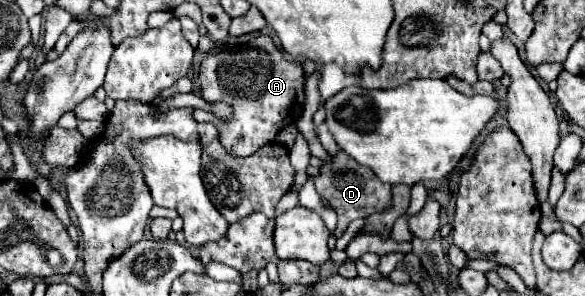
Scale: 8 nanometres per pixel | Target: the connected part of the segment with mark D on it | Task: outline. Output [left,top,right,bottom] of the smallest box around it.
[313,152,391,238]

